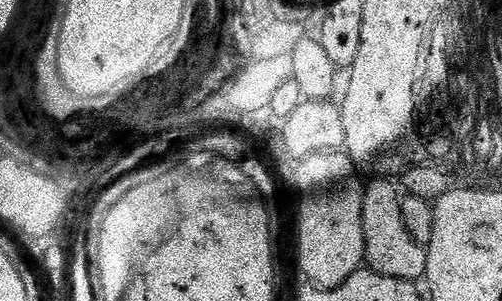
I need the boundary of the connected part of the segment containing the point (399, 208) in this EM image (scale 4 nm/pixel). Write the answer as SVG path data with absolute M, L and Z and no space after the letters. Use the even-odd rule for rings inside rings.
M373 177L370 178L370 180L369 184L367 182L364 184L363 194L361 197L361 208L363 209L363 237L365 238L365 263L368 264L372 270L378 271L380 275L395 277L396 279L408 279L410 281L417 281L417 279L420 280L427 269L427 251L426 248L418 245L415 241L415 237L411 237L411 233L407 233L407 225L403 221L403 205L401 204L401 200L403 198L402 188L398 186L398 184L396 187L396 185L393 184L394 180L389 177Z

